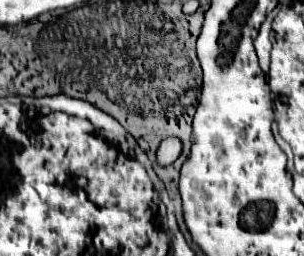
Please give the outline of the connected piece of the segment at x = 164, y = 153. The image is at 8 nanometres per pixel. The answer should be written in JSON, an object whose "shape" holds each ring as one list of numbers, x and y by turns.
{"shape":[[176,137,164,139,156,151,156,163,158,165,170,165,176,161,180,151,182,151,182,143]]}

